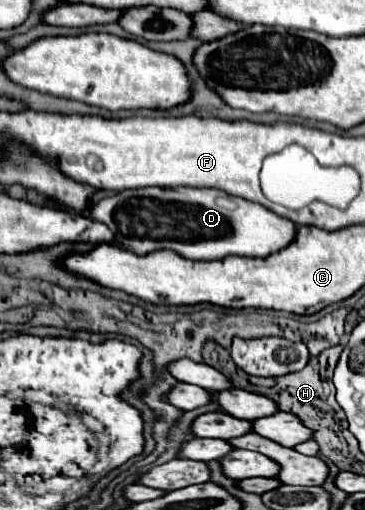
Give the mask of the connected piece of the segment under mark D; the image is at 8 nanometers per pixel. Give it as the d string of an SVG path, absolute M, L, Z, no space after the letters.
M214 188L122 190L80 210L80 214L106 224L116 244L138 256L168 248L194 260L218 260L226 256L266 258L288 246L296 234L296 226L288 218L276 216L256 202Z

